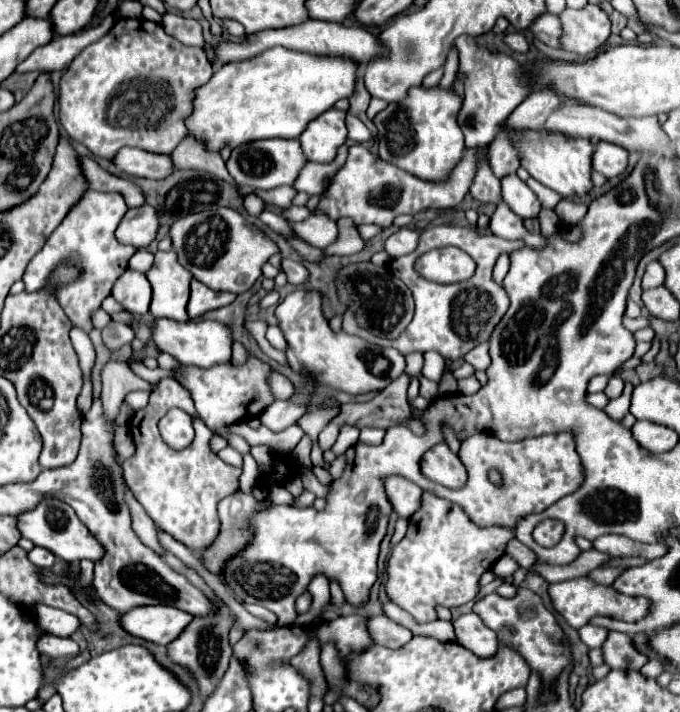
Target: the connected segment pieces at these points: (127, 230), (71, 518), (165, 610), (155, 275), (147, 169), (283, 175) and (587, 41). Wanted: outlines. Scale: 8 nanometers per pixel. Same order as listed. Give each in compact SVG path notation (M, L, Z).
M142 204L126 212L116 230L116 238L118 242L130 244L140 250L146 248L156 238L158 228L160 228L158 214L154 212L154 208L150 208L150 204Z
M42 500L36 510L18 516L18 528L24 538L32 540L36 546L50 550L52 554L56 554L56 558L62 558L68 564L78 564L80 560L98 562L104 556L102 544L90 534L90 530L82 524L76 512L58 500Z
M164 604L138 606L138 608L132 608L130 612L120 616L120 626L128 634L142 638L146 642L162 644L162 646L176 640L176 636L190 622L192 622L190 614L186 614L178 608L164 606Z
M172 250L154 254L154 264L146 272L146 278L152 284L150 314L154 318L172 318L178 322L190 320L186 304L190 296L192 274L178 264Z
M122 148L116 154L114 164L130 176L154 180L162 180L170 176L170 172L174 172L174 164L168 154L154 154L140 148Z
M282 138L258 140L258 142L254 140L250 144L240 144L238 148L232 150L230 158L226 160L226 168L228 168L230 176L240 186L258 186L264 190L292 184L304 164L306 164L306 158L302 154L300 142L298 140L282 140Z
M588 4L582 10L566 8L560 14L562 20L562 46L578 56L588 56L600 50L610 36L610 20L598 6Z

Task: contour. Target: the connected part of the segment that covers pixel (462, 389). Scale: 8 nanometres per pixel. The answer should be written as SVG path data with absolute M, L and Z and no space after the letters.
M473 375L466 379L457 381L457 391L463 395L472 395L481 388L480 382Z

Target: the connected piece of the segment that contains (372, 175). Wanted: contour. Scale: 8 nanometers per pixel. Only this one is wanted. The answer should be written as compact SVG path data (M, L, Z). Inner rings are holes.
M352 146L344 166L334 174L334 178L330 178L330 184L326 186L326 192L322 192L322 198L314 212L324 214L334 222L340 218L352 218L356 226L380 224L388 228L398 214L416 216L428 208L434 208L434 210L454 208L466 196L476 170L474 150L464 152L460 164L452 170L446 182L426 182L396 168L394 164L388 164L384 160L382 164L376 164L376 162L380 162L380 158L370 154L364 146ZM370 220L380 220L380 222L370 222Z

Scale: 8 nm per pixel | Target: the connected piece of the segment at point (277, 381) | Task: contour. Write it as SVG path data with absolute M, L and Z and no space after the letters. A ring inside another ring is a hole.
M272 372L270 388L278 400L286 400L286 394L292 392L292 382L282 372Z

